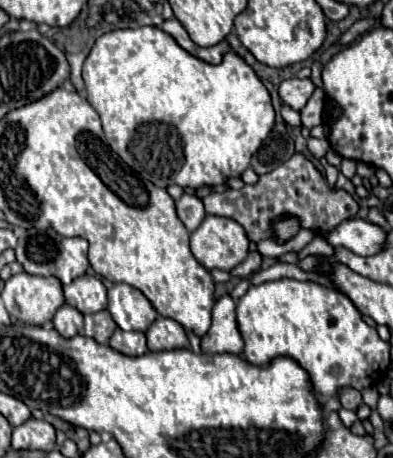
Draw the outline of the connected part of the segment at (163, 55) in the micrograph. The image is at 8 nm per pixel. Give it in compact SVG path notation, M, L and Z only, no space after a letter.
M144 25L100 35L84 61L82 77L86 99L100 115L112 151L156 187L168 187L174 183L196 189L202 185L220 185L228 177L240 177L248 169L254 151L258 151L274 127L270 95L254 69L240 55L228 51L220 63L206 63L184 51L158 27Z

